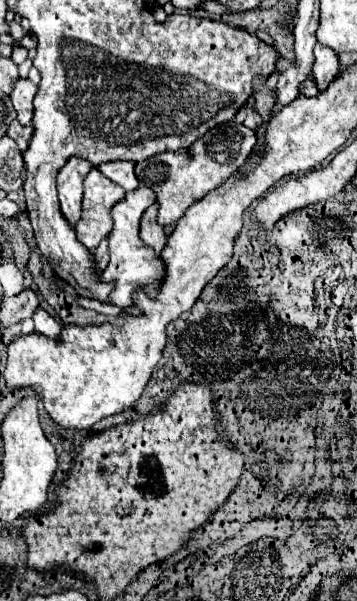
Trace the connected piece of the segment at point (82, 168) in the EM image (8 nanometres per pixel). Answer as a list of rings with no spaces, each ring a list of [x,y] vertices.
[[[71,156],[67,164],[57,174],[57,192],[61,202],[61,212],[69,224],[75,224],[81,216],[81,198],[83,198],[83,178],[93,168],[87,160]]]

